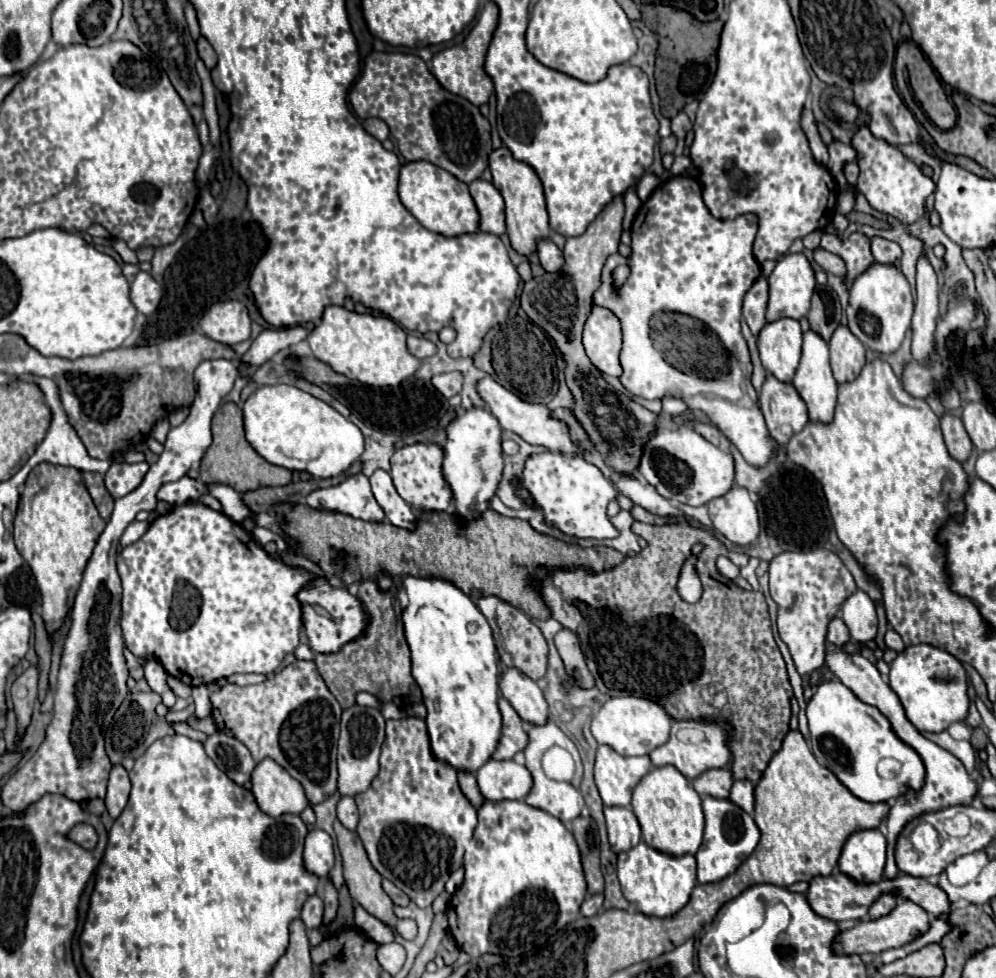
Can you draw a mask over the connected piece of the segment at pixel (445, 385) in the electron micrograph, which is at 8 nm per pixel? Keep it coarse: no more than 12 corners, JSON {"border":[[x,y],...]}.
{"border":[[442,373],[432,377],[432,385],[444,395],[454,397],[462,389],[462,375]]}

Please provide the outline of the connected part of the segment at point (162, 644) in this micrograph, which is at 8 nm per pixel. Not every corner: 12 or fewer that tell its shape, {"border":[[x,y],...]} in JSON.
{"border":[[206,505],[118,555],[122,633],[192,687],[274,673],[312,579]]}

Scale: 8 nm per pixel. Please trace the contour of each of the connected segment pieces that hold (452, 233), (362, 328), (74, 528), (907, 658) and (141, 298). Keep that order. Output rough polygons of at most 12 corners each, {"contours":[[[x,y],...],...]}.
{"contours":[[[428,161],[406,163],[404,207],[444,237],[478,233],[468,185]],[[328,305],[308,333],[314,357],[372,387],[420,361],[388,317]],[[40,463],[14,541],[50,633],[106,521],[78,469]],[[932,645],[890,663],[890,687],[918,731],[968,715],[966,671]],[[138,271],[130,299],[150,315],[162,299],[162,287],[150,273]]]}

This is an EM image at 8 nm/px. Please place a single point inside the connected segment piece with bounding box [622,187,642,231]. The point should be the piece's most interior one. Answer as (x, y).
(632, 202)

